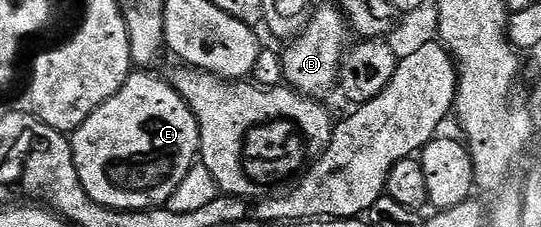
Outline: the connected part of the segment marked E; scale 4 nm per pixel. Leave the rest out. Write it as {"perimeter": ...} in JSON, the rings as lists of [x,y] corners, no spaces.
{"perimeter":[[[152,71],[132,72],[126,79],[126,83],[122,83],[120,90],[110,99],[106,99],[106,103],[102,103],[102,107],[94,110],[82,123],[82,127],[78,127],[76,132],[71,134],[70,140],[72,165],[78,171],[78,179],[82,183],[82,187],[86,187],[86,195],[90,195],[90,199],[111,209],[155,209],[167,206],[170,195],[174,195],[174,191],[178,191],[178,183],[182,183],[182,179],[186,179],[186,171],[190,171],[192,166],[197,164],[200,155],[200,132],[194,111],[190,111],[186,99],[182,99],[182,95],[178,95],[176,88],[167,79],[163,76],[155,77]]]}

